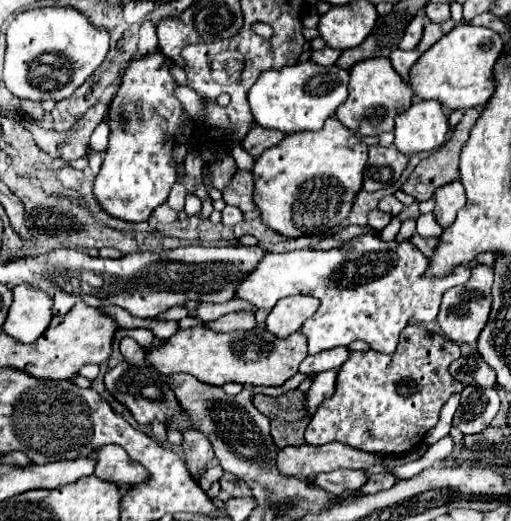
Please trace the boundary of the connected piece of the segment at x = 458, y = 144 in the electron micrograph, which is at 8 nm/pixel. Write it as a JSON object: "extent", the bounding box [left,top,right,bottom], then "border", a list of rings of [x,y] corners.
{"extent":[401,108,481,202],"border":[[[475,108],[465,110],[461,122],[453,130],[451,138],[437,152],[433,152],[429,158],[419,162],[415,166],[415,170],[411,172],[411,176],[403,182],[401,190],[405,194],[411,194],[419,202],[429,200],[433,196],[435,188],[449,184],[451,180],[457,180],[457,176],[459,176],[459,152],[461,152],[463,144],[467,142],[469,132],[471,132],[473,124],[477,122],[479,114],[481,112],[477,112]]]}

